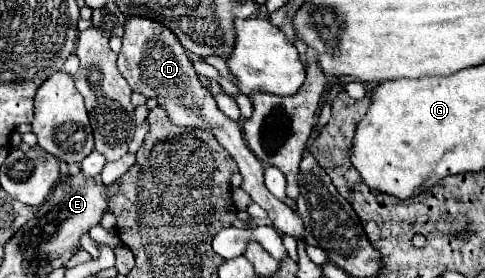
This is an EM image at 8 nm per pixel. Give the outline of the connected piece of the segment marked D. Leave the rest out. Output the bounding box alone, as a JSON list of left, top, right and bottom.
[118,16,304,240]

